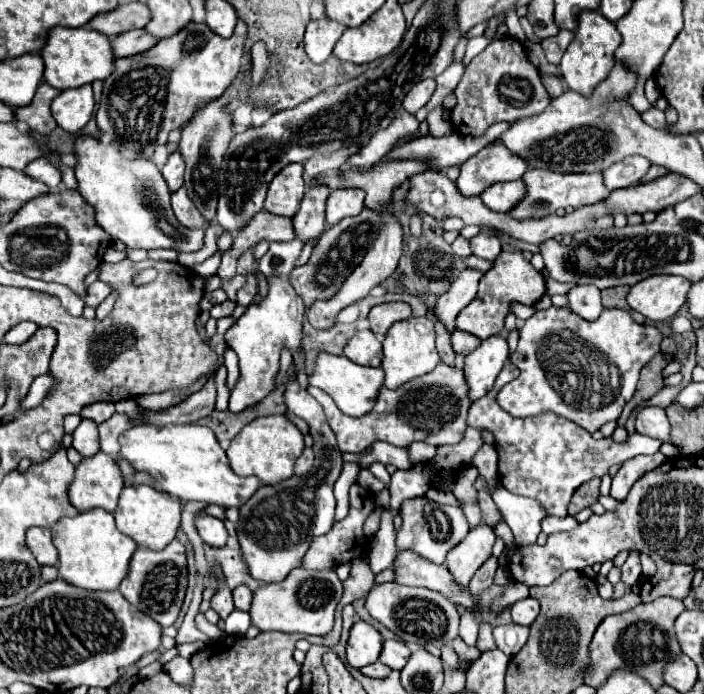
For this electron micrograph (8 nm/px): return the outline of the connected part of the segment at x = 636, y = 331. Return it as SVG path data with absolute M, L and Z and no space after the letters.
M550 307L546 311L538 311L528 321L524 321L520 329L518 347L510 357L510 361L520 369L520 375L514 383L502 387L502 391L498 393L498 405L514 417L536 417L544 411L550 411L594 433L604 423L616 421L620 417L624 405L636 391L642 365L646 365L656 353L660 353L660 343L662 333L658 327L638 325L630 317L630 313L622 309L604 309L596 321L586 321L572 313L568 307Z

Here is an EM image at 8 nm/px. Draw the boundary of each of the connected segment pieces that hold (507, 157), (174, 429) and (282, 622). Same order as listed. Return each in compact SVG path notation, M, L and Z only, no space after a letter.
M496 139L462 165L456 185L464 195L470 197L480 195L492 183L520 179L526 171L528 163L520 155L506 149L500 139Z
M198 423L132 427L124 435L120 435L120 445L120 457L130 461L136 471L148 471L158 481L160 491L166 491L182 501L204 501L222 507L242 507L262 485L256 477L236 477L214 431Z
M296 567L280 583L264 583L254 591L250 617L252 625L262 633L302 633L302 635L326 635L334 627L334 609L342 597L342 581L334 571L310 571Z

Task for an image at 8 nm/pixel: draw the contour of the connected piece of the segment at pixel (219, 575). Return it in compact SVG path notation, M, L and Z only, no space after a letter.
M218 563L210 569L210 583L214 587L214 595L210 599L210 605L220 615L220 619L226 619L234 609L234 601L232 601L232 591L226 585L222 567Z

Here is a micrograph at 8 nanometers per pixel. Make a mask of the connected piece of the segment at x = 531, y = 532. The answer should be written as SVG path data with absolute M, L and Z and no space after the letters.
M500 481L492 493L492 499L514 533L514 547L526 547L530 543L536 543L536 537L540 533L540 521L546 517L544 509L540 509L540 503L512 495L502 487Z

